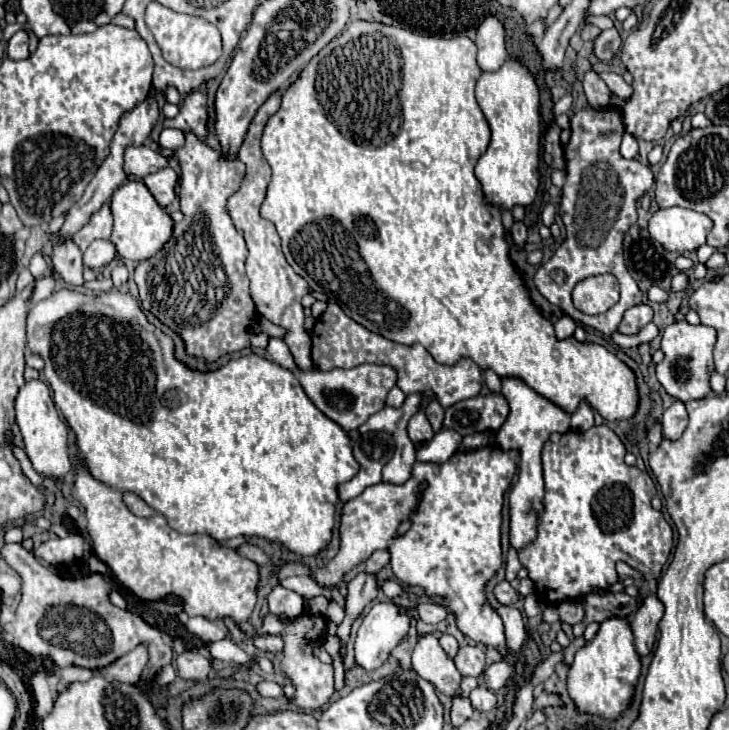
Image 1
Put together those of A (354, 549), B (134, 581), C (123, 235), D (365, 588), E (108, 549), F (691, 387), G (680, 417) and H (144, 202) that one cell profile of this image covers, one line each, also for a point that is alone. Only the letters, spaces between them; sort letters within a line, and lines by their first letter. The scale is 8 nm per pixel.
A
B E
C H
D
F
G

